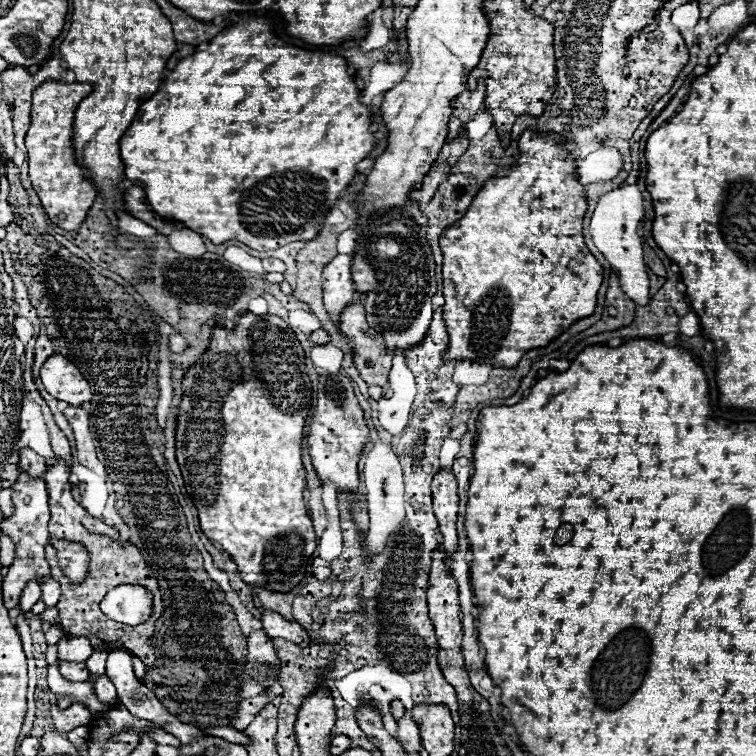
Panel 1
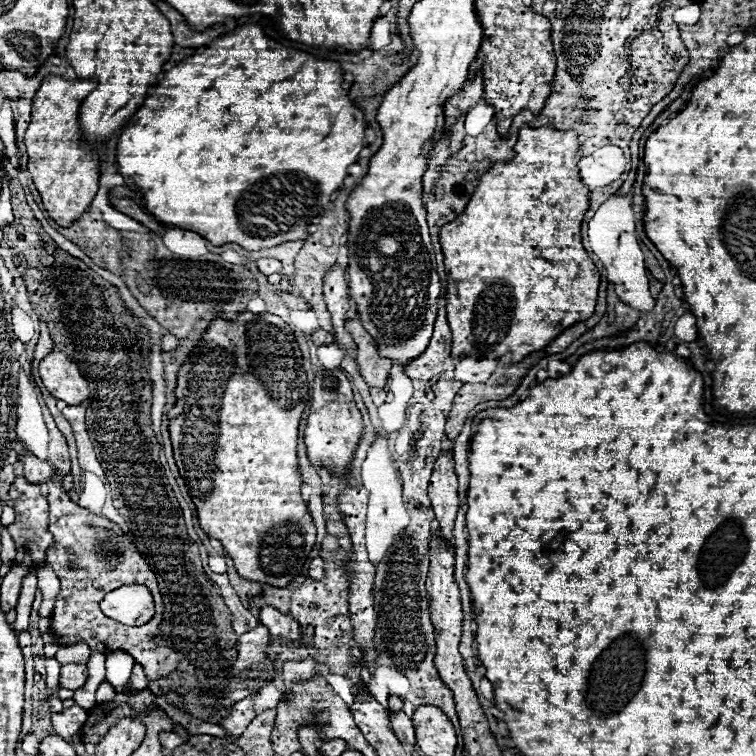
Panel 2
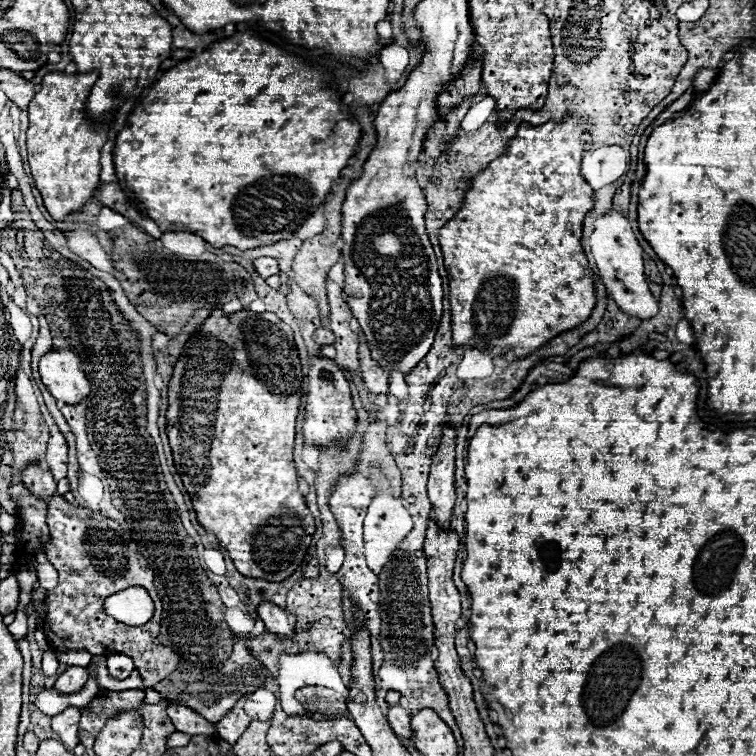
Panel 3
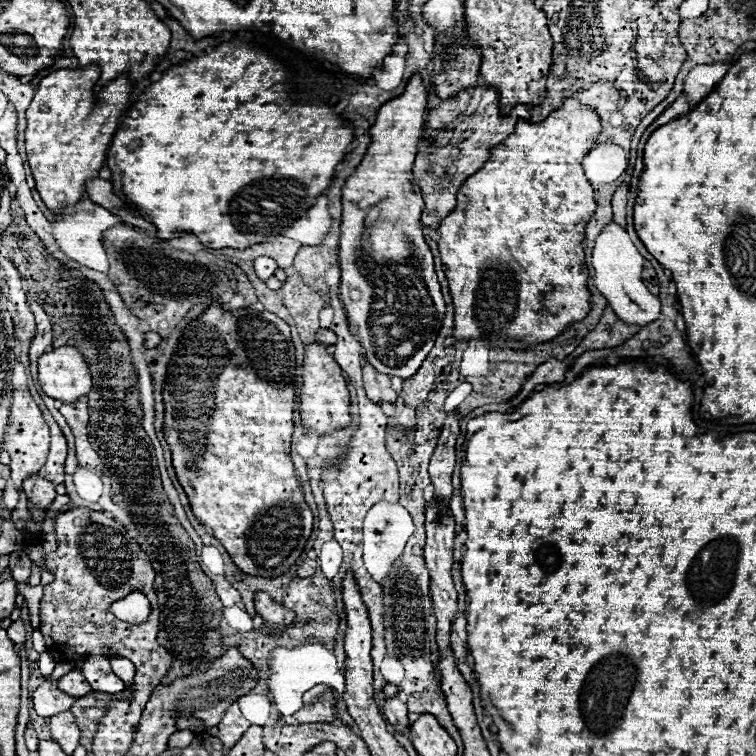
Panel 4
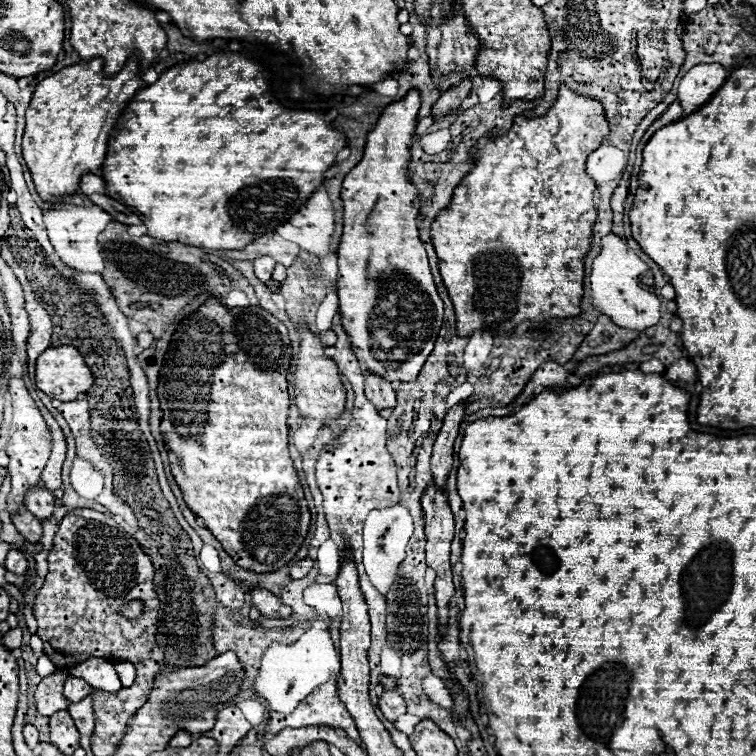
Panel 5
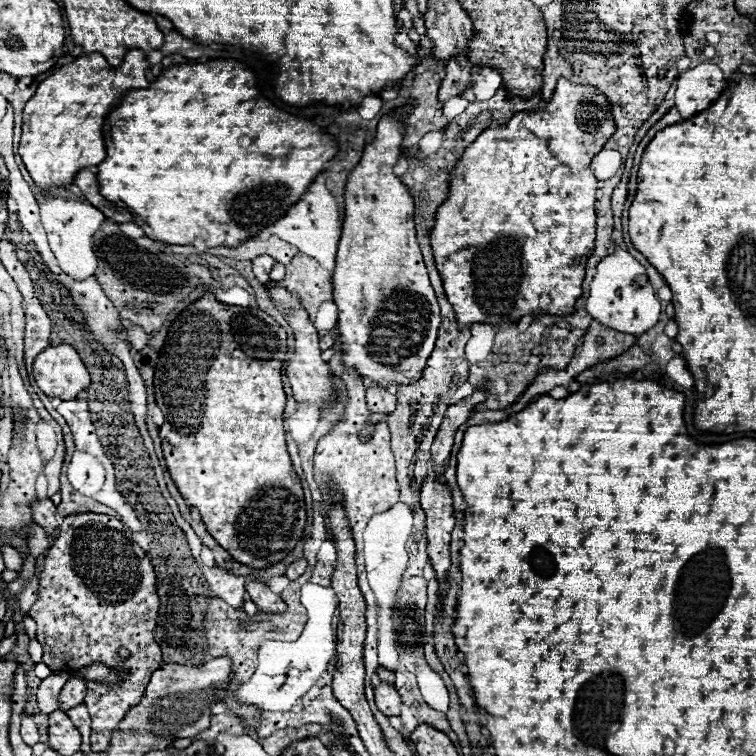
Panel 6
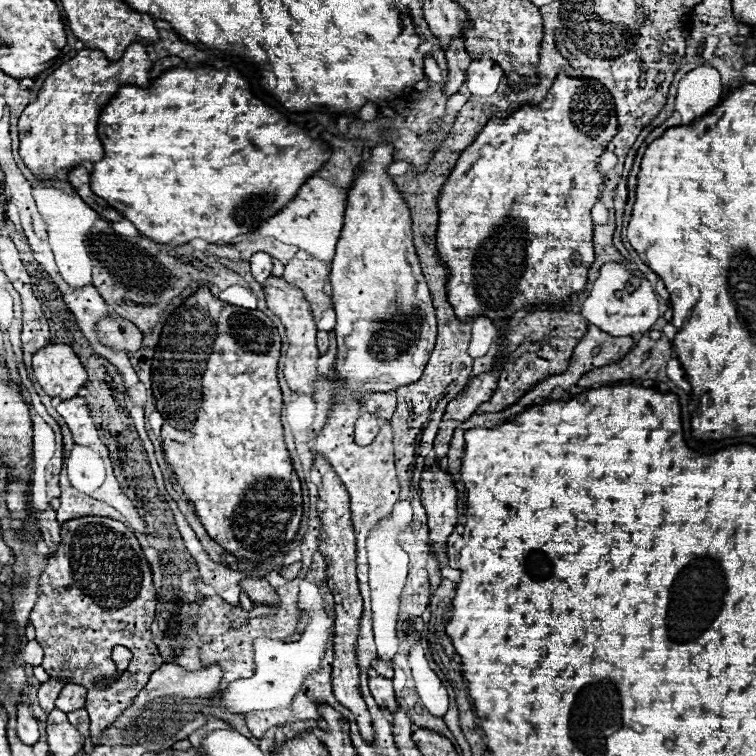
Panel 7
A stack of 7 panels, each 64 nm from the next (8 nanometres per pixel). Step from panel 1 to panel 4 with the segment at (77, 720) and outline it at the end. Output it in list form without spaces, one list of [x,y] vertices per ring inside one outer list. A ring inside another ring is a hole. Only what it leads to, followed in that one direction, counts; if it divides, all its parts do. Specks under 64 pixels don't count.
[[[70,710],[60,712],[50,718],[50,730],[52,730],[52,740],[56,740],[66,754],[72,754],[74,748],[78,746],[80,730],[76,724],[76,718]]]

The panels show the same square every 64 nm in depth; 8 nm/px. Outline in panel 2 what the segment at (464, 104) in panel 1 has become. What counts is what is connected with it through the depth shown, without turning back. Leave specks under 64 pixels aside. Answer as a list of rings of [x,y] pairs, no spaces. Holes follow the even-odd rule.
[[[476,74],[474,80],[464,82],[464,88],[454,94],[452,98],[448,98],[448,102],[444,104],[446,110],[446,118],[458,118],[464,116],[474,104],[478,104],[478,100],[482,98],[484,88],[482,88],[482,76]]]

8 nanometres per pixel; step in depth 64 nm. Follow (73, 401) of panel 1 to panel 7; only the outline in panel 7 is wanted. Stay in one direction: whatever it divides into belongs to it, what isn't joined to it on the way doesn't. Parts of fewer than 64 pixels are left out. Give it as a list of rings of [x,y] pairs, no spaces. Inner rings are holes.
[[[50,344],[34,354],[36,382],[52,398],[74,398],[88,382],[86,370],[68,344]]]

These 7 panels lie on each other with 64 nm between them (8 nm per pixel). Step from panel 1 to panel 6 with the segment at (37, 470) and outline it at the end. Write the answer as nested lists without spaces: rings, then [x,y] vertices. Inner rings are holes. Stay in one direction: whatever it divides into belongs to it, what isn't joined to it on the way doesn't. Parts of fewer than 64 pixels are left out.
[[[42,498],[42,500],[34,500],[32,502],[32,518],[48,532],[50,538],[58,536],[58,522],[54,518],[56,506],[50,498]]]

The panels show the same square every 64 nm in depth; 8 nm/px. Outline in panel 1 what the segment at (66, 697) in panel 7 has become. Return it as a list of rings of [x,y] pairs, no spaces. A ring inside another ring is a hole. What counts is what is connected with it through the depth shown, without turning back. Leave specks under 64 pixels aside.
[[[60,660],[58,668],[60,668],[60,674],[66,680],[72,680],[72,682],[82,682],[82,680],[88,680],[88,676],[90,676],[84,662],[64,662],[64,660]]]

